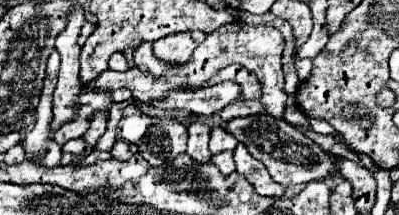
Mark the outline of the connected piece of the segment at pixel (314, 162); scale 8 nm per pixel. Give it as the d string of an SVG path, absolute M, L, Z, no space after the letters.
M251 115L251 117L237 117L237 119L231 119L225 129L235 135L249 151L251 155L255 155L271 173L273 181L281 183L283 187L293 187L293 185L301 185L301 183L309 183L309 181L319 181L331 173L337 171L337 163L339 159L327 151L323 151L315 141L311 141L309 137L305 137L303 133L299 131L293 131L293 127L285 121L285 119L273 119L269 115Z

